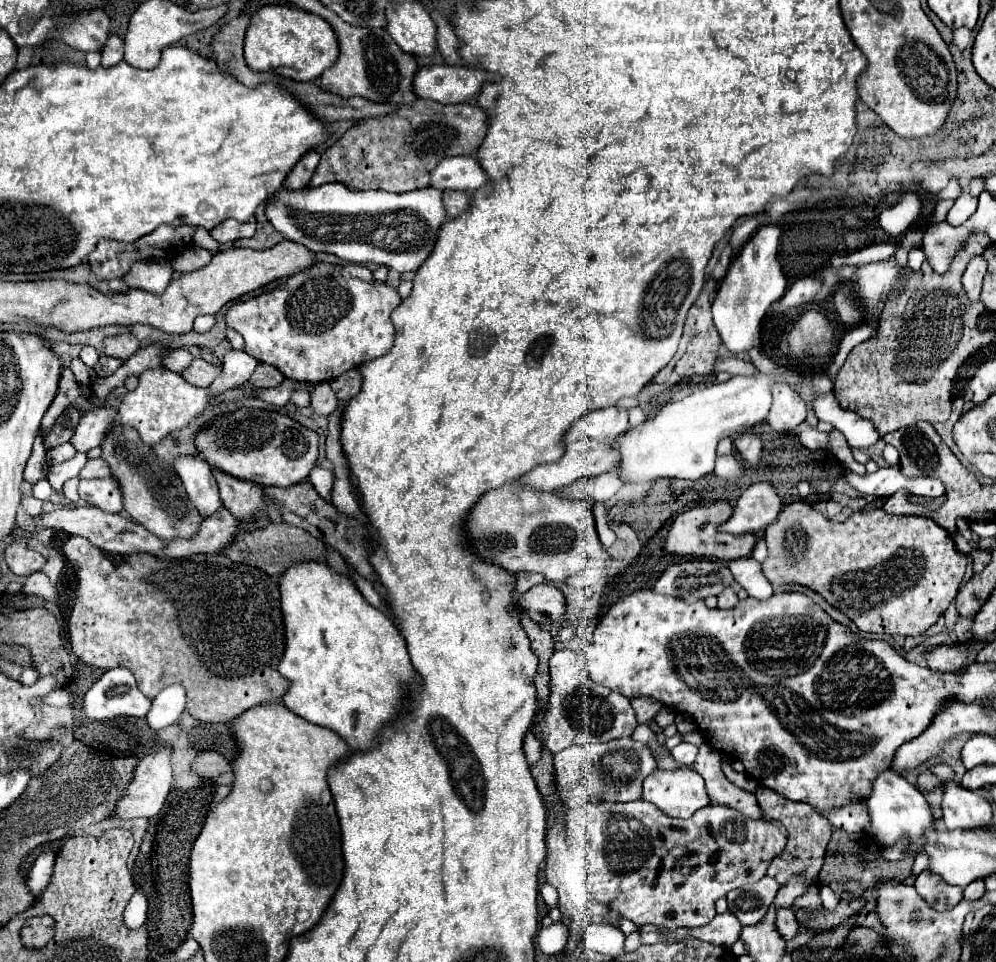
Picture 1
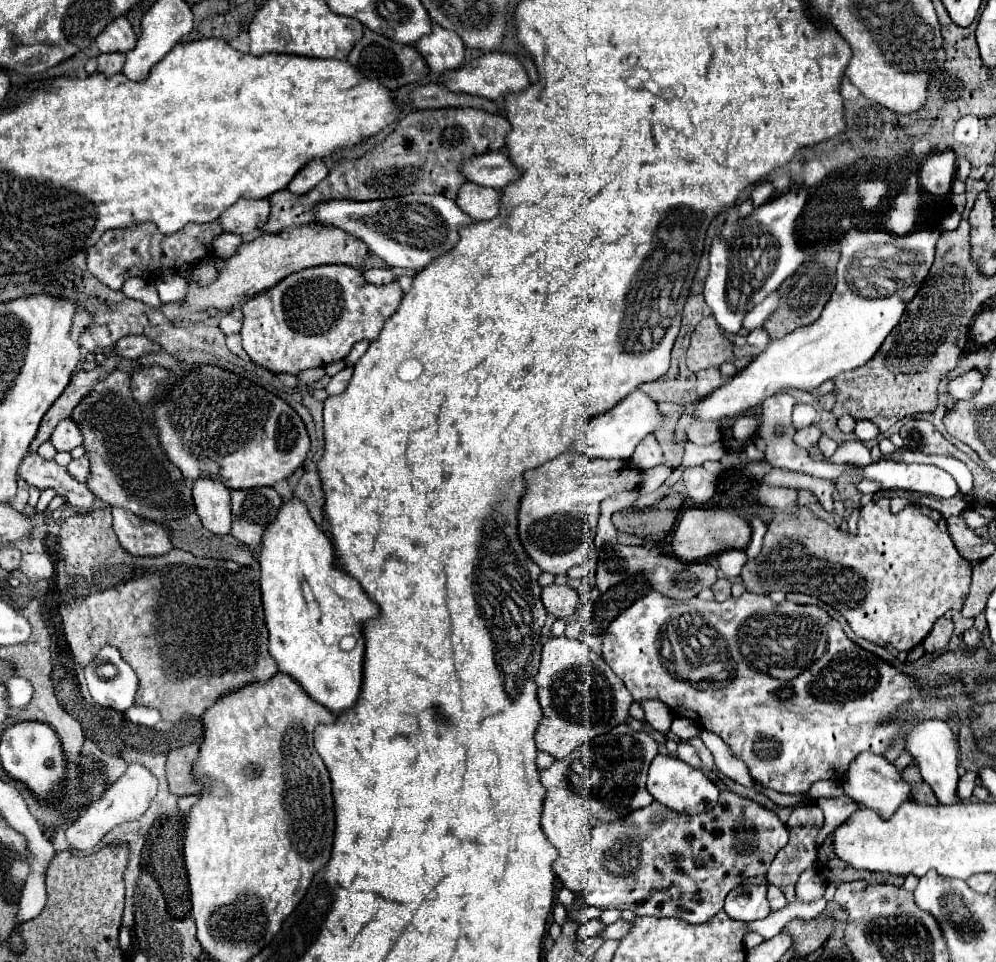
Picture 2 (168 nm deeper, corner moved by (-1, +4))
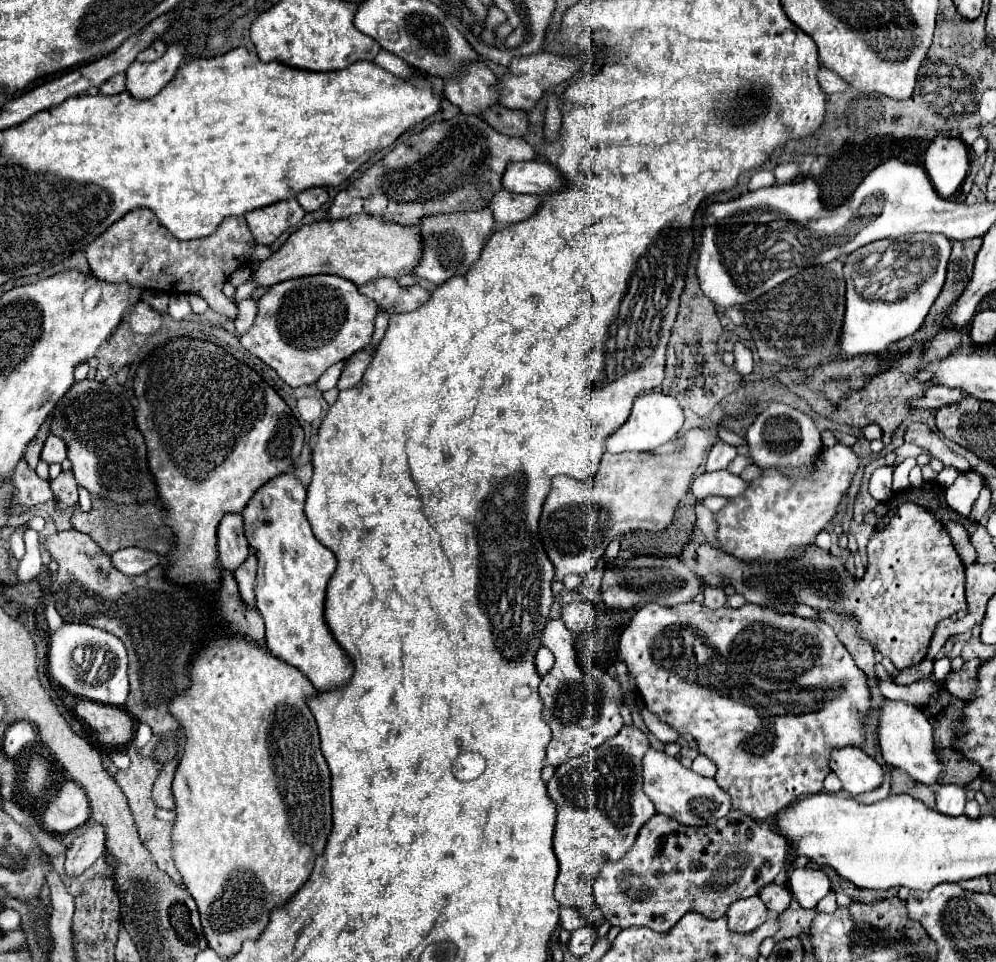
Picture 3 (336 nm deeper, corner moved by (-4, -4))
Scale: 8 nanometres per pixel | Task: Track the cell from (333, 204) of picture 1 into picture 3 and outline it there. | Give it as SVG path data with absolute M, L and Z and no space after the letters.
M485 207L481 211L471 211L469 215L441 215L433 219L423 219L419 227L425 239L425 253L421 263L415 267L415 275L433 281L435 285L445 283L455 275L465 275L471 265L479 259L479 253L487 241L487 233L493 229L493 213Z

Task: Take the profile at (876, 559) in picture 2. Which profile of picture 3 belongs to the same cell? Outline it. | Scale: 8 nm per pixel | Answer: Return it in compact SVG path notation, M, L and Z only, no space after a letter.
M903 503L895 511L893 519L887 527L881 531L875 531L869 545L869 567L865 571L865 577L861 581L853 579L839 559L833 555L821 551L819 547L809 547L807 553L783 567L767 567L761 563L739 563L732 555L723 555L721 550L711 547L708 543L701 544L697 550L697 567L693 573L703 581L703 587L733 587L735 593L743 595L747 603L765 605L771 603L773 589L789 589L797 603L805 603L811 607L817 607L821 611L835 609L843 617L857 619L863 637L871 643L873 649L877 649L883 657L891 659L891 663L897 669L911 667L925 659L927 647L931 641L931 635L935 631L935 625L951 617L957 611L965 611L965 567L951 543L951 537L947 535L945 527L933 519L931 513L927 513L923 507L915 503Z

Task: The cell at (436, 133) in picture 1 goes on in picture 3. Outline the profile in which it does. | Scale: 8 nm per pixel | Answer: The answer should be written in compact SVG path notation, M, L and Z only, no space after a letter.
M461 113L449 121L431 123L391 149L383 161L335 197L327 219L371 213L417 225L425 217L479 211L503 189L501 179L509 163L533 159L535 151L525 139L501 135L481 117Z

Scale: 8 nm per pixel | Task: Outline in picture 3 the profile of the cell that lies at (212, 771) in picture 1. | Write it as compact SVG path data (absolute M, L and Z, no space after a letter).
M177 759L169 761L163 765L157 781L153 783L153 793L151 793L151 799L157 807L161 809L175 809L175 803L173 803L173 793L171 793L171 781L173 781L173 773L177 769Z

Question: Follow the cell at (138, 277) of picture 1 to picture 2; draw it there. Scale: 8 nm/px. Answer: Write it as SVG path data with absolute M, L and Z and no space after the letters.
M166 269L160 279L156 279L156 291L158 291L158 297L162 303L172 303L172 301L180 301L186 293L186 281L176 275L172 275L170 269Z

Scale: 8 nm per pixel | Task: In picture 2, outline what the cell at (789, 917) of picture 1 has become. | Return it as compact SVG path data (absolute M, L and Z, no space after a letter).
M768 885L768 901L772 905L772 911L780 911L782 907L788 905L784 893L778 887L774 887L774 885Z

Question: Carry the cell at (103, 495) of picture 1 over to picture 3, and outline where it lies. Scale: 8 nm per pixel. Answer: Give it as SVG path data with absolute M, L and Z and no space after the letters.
M21 459L13 471L13 495L9 505L19 505L19 507L33 507L41 505L53 499L53 491L49 487L49 481L43 481L37 477L33 469L27 467L25 459Z

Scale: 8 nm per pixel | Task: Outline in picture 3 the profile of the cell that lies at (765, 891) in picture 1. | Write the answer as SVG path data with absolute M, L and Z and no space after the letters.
M759 895L749 897L745 901L735 901L729 909L727 909L727 921L729 921L729 929L733 933L751 933L757 927L761 927L767 919L767 907L765 903L761 903Z

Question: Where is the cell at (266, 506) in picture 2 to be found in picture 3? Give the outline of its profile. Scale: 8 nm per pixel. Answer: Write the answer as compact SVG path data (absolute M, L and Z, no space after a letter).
M251 551L249 559L233 573L233 577L239 585L239 595L247 607L255 607L255 593L253 593L253 579L255 579L255 571L257 571L255 565L257 565L257 557Z

